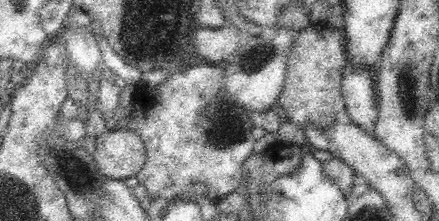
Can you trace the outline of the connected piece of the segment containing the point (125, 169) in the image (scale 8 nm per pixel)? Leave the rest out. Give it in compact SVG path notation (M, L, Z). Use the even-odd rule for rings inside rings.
M111 126L96 138L92 156L105 177L124 181L141 171L146 150L143 141L133 131L119 131Z

